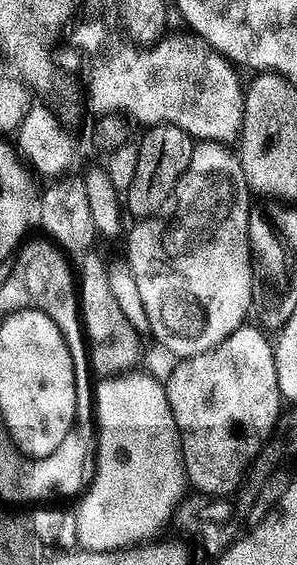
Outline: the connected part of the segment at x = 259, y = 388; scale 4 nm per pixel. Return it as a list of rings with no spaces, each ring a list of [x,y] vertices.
[[[244,323],[217,347],[174,363],[165,388],[179,429],[186,480],[208,498],[226,498],[244,484],[251,460],[279,422],[281,398],[272,338],[258,324]]]

